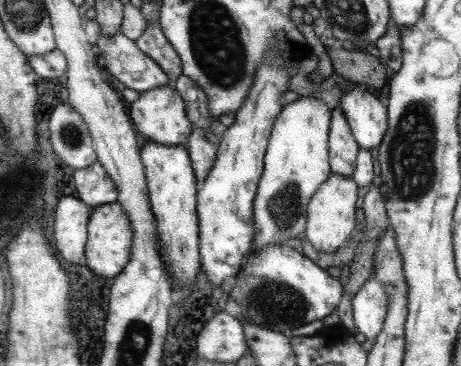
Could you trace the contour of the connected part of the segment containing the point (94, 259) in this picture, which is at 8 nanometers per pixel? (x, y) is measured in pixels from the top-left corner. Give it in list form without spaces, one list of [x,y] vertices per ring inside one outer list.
[[[117,201],[93,208],[87,224],[87,244],[85,245],[88,268],[106,278],[118,276],[131,262],[131,245],[134,238],[135,230],[132,228],[131,218],[124,213]]]

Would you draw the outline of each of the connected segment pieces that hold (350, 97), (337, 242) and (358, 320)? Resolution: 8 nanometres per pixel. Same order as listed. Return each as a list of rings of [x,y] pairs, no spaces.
[[[354,83],[354,88],[344,92],[338,105],[343,108],[351,131],[363,149],[374,148],[383,142],[390,127],[390,117],[386,114],[386,106],[368,94],[360,84]]]
[[[331,174],[307,208],[307,230],[304,235],[319,252],[336,254],[346,244],[348,237],[355,230],[356,202],[359,185],[350,176]]]
[[[374,270],[364,286],[354,294],[351,304],[357,332],[366,336],[368,344],[373,343],[383,330],[388,312],[388,295],[384,286],[378,282]]]

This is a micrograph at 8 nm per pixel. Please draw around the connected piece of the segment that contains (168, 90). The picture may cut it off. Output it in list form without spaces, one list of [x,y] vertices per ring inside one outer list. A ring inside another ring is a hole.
[[[160,86],[160,88],[142,92],[140,98],[131,103],[129,107],[136,128],[147,140],[152,140],[156,144],[187,146],[187,138],[193,131],[192,123],[187,117],[186,101],[174,86]]]

